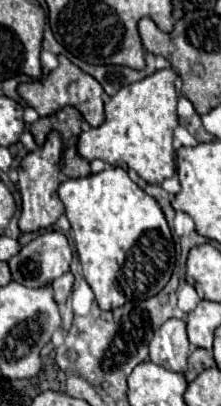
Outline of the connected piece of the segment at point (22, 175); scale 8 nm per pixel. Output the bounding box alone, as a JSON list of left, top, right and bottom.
[19,132,63,232]

